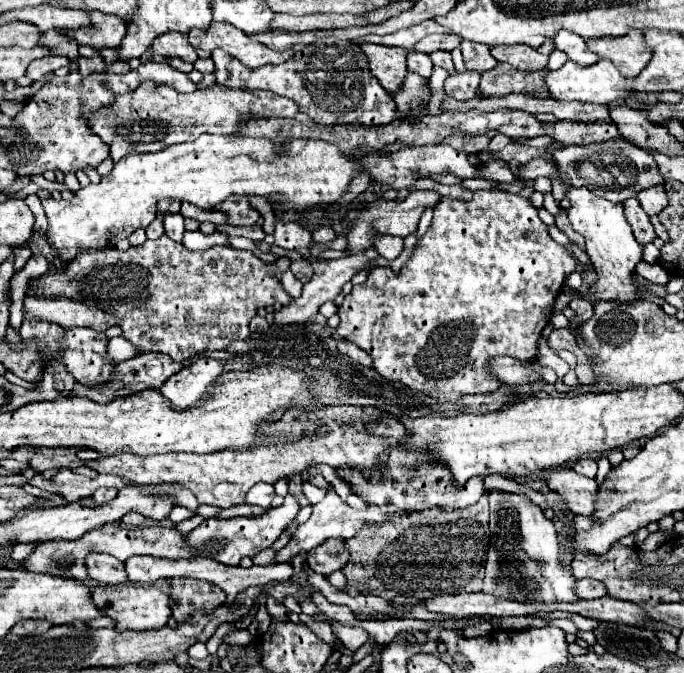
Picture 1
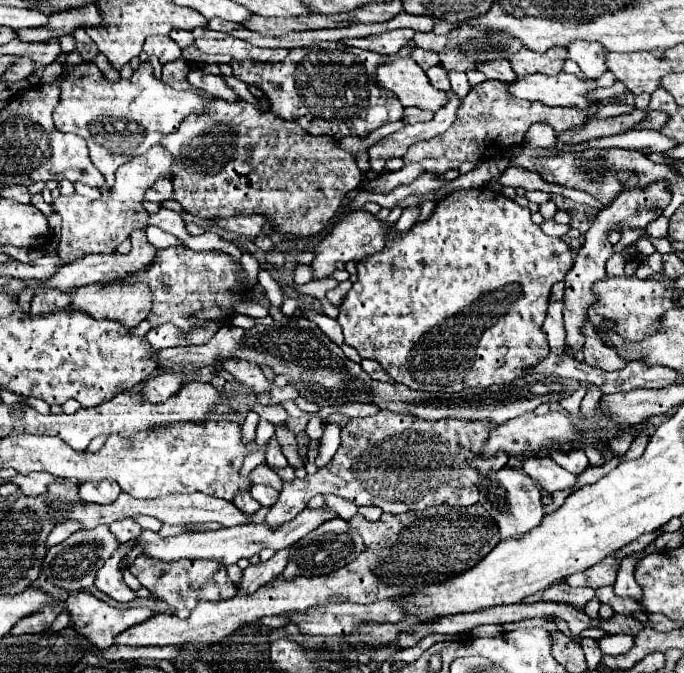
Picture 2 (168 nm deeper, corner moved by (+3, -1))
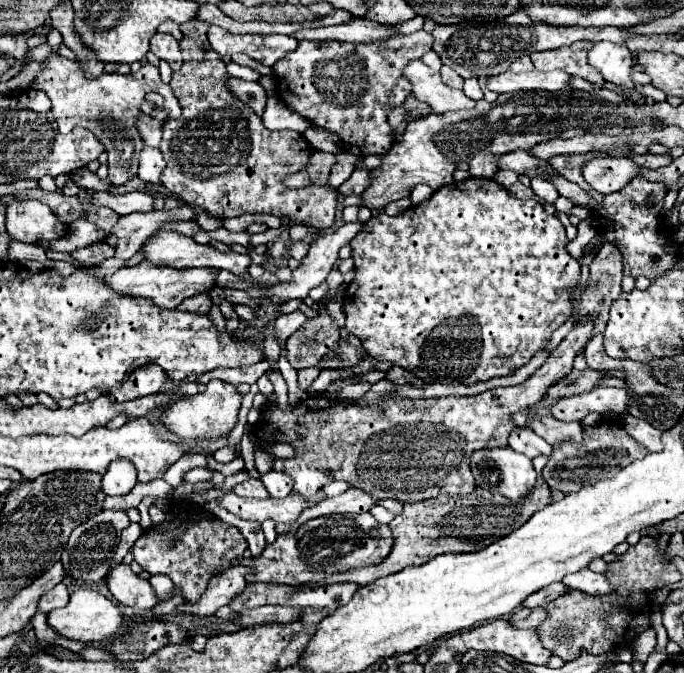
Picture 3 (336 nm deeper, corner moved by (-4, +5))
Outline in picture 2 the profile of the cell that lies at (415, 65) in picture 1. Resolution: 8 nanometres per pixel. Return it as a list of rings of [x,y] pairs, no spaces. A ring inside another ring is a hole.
[[[442,65],[430,67],[430,69],[426,71],[426,75],[428,75],[430,83],[432,83],[436,89],[440,89],[440,91],[448,91],[448,89],[450,89],[450,81],[448,81],[446,71],[442,69]]]

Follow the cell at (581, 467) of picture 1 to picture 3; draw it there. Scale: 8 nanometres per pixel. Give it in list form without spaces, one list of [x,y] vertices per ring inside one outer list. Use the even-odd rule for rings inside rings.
[[[535,415],[529,421],[529,427],[551,445],[561,443],[563,439],[573,439],[573,441],[581,439],[581,425],[579,423],[557,423],[557,419],[551,419],[549,415],[543,415],[543,417]]]

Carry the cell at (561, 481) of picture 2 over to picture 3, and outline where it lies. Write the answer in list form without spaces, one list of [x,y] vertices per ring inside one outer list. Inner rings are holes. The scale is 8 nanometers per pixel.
[[[515,427],[509,435],[509,445],[515,451],[527,455],[529,459],[535,459],[537,455],[551,455],[551,445],[539,435],[535,435],[529,427]]]

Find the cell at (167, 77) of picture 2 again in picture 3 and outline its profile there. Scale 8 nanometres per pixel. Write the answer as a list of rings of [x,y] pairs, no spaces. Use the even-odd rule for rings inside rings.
[[[191,19],[181,25],[183,67],[173,73],[169,87],[181,103],[181,117],[167,119],[163,125],[161,153],[165,169],[161,183],[177,193],[185,203],[203,207],[215,219],[239,217],[243,213],[289,215],[291,223],[303,223],[315,229],[329,229],[335,221],[337,189],[305,187],[287,189],[283,179],[301,171],[313,153],[311,145],[297,133],[269,131],[253,109],[235,99],[227,87],[230,77],[219,53],[207,41],[209,25]]]

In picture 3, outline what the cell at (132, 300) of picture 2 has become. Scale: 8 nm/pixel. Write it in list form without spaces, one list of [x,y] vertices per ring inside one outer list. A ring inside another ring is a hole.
[[[141,261],[135,267],[123,267],[117,273],[107,277],[107,285],[121,293],[121,295],[135,295],[135,297],[147,297],[153,299],[157,307],[163,309],[175,309],[185,297],[193,297],[197,293],[207,293],[215,287],[217,275],[211,273],[205,267],[193,267],[193,269],[173,269],[165,263],[147,263]]]

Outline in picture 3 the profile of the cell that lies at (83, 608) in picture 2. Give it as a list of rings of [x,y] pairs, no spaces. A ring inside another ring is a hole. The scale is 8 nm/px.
[[[77,589],[77,591],[73,591],[71,599],[65,607],[61,607],[57,611],[51,611],[51,615],[47,615],[47,623],[53,631],[57,631],[61,637],[83,641],[83,643],[111,639],[117,633],[117,629],[121,627],[123,621],[125,619],[117,611],[117,607],[95,589]]]

